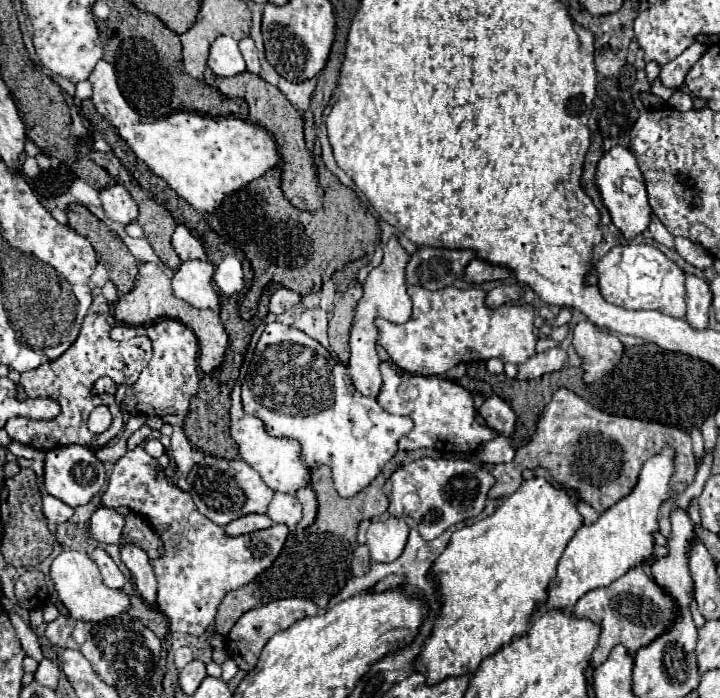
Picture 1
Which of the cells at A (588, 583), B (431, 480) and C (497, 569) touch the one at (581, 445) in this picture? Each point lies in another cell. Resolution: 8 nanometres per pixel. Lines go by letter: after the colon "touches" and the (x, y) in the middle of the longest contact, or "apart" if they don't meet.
A: touches (637, 480)
B: touches (492, 476)
C: touches (512, 493)

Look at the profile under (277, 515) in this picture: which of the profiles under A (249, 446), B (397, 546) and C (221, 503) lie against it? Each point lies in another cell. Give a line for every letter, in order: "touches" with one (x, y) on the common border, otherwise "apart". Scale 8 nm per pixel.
A: touches (284, 492)
B: apart
C: touches (269, 502)

